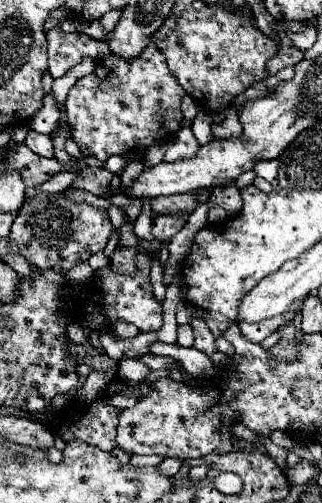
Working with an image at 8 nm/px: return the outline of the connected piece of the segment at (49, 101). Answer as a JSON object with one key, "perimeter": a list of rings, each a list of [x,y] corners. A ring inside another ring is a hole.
{"perimeter":[[[46,95],[40,111],[36,111],[36,115],[30,119],[28,127],[34,131],[40,131],[42,134],[50,135],[54,131],[54,127],[58,125],[59,119],[60,111],[58,111],[52,95]]]}

